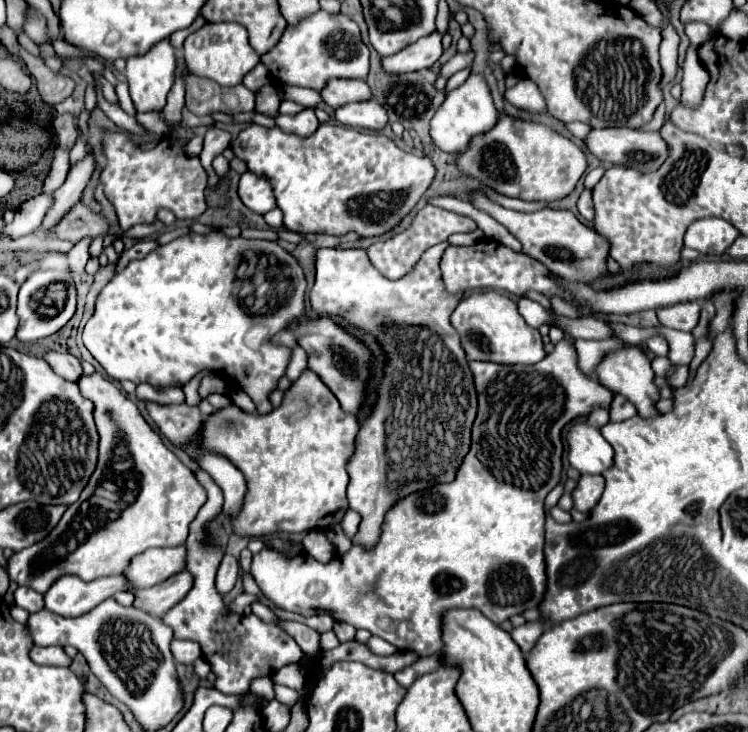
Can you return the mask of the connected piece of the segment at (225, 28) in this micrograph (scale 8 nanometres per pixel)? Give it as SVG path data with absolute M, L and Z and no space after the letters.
M218 22L218 24L204 24L198 32L186 38L184 60L188 70L196 72L196 76L216 80L218 84L224 86L238 86L242 84L244 74L248 74L260 62L260 56L248 44L248 32L244 26L236 22Z

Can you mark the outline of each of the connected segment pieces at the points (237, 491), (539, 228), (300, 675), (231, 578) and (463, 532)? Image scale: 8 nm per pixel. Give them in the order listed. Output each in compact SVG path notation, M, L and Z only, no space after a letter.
M204 454L198 460L198 464L222 488L224 502L228 502L228 504L224 504L224 514L234 516L240 510L244 494L246 494L246 480L244 480L242 472L230 460L222 458L218 454Z
M472 192L472 206L490 214L494 220L498 220L502 226L508 228L508 232L522 244L522 252L532 256L534 260L540 260L550 272L556 276L570 280L570 282L586 282L590 284L594 278L606 274L606 256L608 256L608 240L602 238L596 230L586 228L570 210L552 210L544 208L532 214L508 210L496 202L492 202L482 192Z
M290 664L290 666L280 668L280 670L272 676L272 680L274 680L276 684L284 684L284 686L288 686L288 688L292 688L292 690L300 690L302 684L306 682L306 670L300 668L300 666L296 666L296 664Z
M226 554L222 558L222 564L220 564L218 576L216 576L216 588L218 588L218 592L220 594L230 592L234 588L234 584L236 584L238 574L240 574L240 562L234 556Z
M560 340L552 354L548 354L544 360L540 360L538 364L532 364L532 366L524 366L524 364L504 366L504 364L494 364L494 362L470 362L470 370L474 374L474 386L476 386L476 394L478 394L478 414L476 414L476 420L474 420L474 426L472 426L470 452L464 458L464 464L458 468L456 478L450 484L436 484L434 488L430 488L434 494L430 490L414 492L412 496L404 496L404 500L400 500L400 504L394 504L386 512L384 528L380 532L380 540L376 542L376 548L372 548L372 552L364 552L364 548L352 546L346 554L334 554L334 558L328 564L320 564L320 562L312 560L312 556L308 556L306 552L298 554L294 558L284 558L280 552L276 552L272 548L264 548L262 552L254 554L254 558L252 558L252 576L258 584L258 588L274 604L278 604L280 608L284 608L288 612L296 612L296 614L298 614L298 608L306 608L306 610L316 608L316 610L330 612L330 616L336 622L346 622L346 624L352 624L354 628L364 628L370 634L376 634L376 636L388 640L398 650L412 650L420 656L430 656L430 654L442 650L442 616L448 610L476 608L486 618L490 618L494 624L502 624L510 616L522 614L524 610L536 608L540 604L540 600L544 596L544 590L546 590L546 572L544 572L544 554L542 554L542 546L544 546L544 498L560 482L560 476L562 476L562 452L564 452L564 448L562 448L560 432L570 420L574 420L578 416L588 416L594 406L608 408L614 394L608 388L604 388L596 380L590 380L588 376L584 376L578 370L576 350L566 340Z

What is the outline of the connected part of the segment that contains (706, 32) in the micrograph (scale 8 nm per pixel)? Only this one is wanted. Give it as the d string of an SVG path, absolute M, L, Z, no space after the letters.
M686 22L684 30L686 30L686 36L690 38L694 48L702 46L712 34L712 28L708 24L704 24L704 22Z

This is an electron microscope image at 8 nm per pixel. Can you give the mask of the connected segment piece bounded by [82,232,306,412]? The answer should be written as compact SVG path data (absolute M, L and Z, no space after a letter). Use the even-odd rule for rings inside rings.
M212 232L206 236L188 234L156 248L142 260L128 262L124 270L116 272L114 278L100 290L96 298L96 310L84 326L82 340L90 354L104 366L108 376L112 376L114 380L132 380L134 384L150 382L152 386L182 386L196 372L212 368L228 376L244 392L248 392L256 402L258 412L270 412L272 406L268 394L276 388L276 382L284 374L286 364L290 360L290 350L284 346L270 344L270 336L278 330L284 330L294 318L304 316L304 292L306 278L302 274L302 268L286 250L282 250L274 242L244 238L228 240L222 232ZM248 250L252 250L254 254L274 254L290 268L292 292L286 294L284 304L280 304L272 314L266 316L248 314L240 298L234 294L236 268L240 266L240 262L244 260L244 252Z

